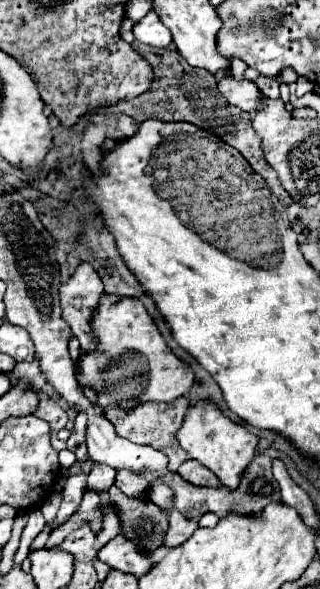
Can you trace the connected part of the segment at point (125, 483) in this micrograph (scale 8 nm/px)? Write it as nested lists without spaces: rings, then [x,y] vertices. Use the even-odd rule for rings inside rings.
[[[117,472],[115,486],[117,486],[123,494],[137,498],[139,494],[143,494],[143,492],[147,490],[147,484],[145,484],[145,482],[135,482],[135,478],[127,478],[127,474],[131,474],[131,472]]]

